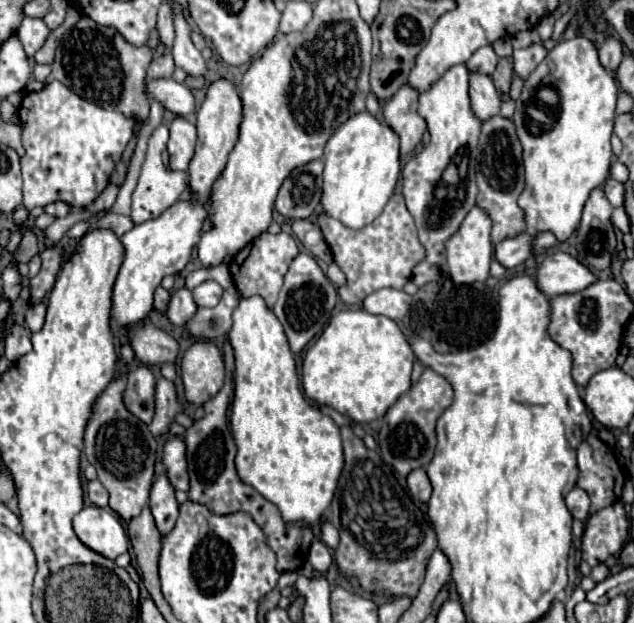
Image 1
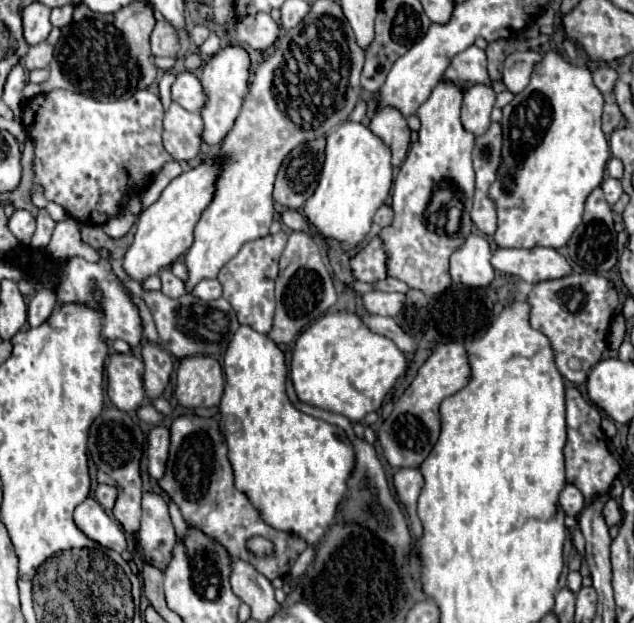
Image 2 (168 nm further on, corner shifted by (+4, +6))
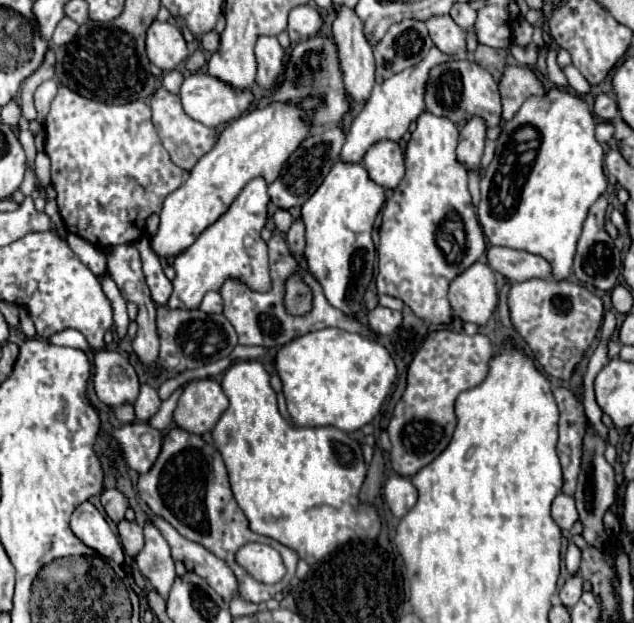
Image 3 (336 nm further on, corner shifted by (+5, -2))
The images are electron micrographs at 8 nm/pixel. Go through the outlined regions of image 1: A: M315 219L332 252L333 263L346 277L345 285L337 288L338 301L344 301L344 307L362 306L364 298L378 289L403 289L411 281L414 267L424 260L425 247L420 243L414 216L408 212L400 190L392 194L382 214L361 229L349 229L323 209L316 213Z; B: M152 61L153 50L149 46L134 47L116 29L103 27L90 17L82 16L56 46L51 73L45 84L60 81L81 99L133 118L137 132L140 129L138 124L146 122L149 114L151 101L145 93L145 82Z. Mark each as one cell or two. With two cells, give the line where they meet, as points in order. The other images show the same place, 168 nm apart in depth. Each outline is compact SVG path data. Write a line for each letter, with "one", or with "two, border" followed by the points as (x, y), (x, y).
A: one
B: one

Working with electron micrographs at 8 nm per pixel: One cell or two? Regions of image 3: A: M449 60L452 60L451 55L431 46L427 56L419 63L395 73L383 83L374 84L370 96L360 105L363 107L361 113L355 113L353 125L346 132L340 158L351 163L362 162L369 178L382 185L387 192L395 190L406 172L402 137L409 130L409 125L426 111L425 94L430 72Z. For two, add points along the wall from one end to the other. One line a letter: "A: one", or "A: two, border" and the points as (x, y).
A: two, border (401, 143), (388, 138), (377, 140), (364, 153), (362, 161)

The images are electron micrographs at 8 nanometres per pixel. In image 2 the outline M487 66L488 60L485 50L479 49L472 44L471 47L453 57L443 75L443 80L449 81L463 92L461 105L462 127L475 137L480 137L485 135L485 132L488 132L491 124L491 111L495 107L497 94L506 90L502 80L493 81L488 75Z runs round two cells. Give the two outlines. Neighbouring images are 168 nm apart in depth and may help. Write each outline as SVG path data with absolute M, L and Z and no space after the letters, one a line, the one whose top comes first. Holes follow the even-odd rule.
M472 44L471 47L453 57L450 65L444 71L443 80L449 81L462 92L478 84L491 87L495 94L505 91L504 82L502 80L493 81L488 75L487 66L485 50Z
M474 85L463 92L461 105L462 127L475 137L488 132L491 124L491 111L495 107L497 94L487 85Z

